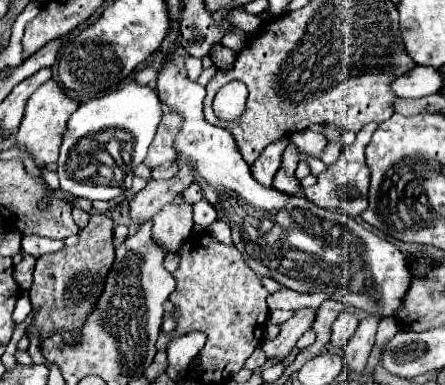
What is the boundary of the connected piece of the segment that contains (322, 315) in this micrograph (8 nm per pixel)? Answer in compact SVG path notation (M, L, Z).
M332 298L322 302L322 306L318 308L314 326L312 326L312 330L316 332L316 342L314 342L310 348L306 348L306 352L300 352L300 354L298 354L296 360L300 360L300 364L304 364L304 362L306 362L308 358L312 358L312 356L320 354L320 348L328 344L328 340L330 340L330 326L334 324L336 316L338 316L344 308L346 308L346 306L344 306L342 302L332 300Z

